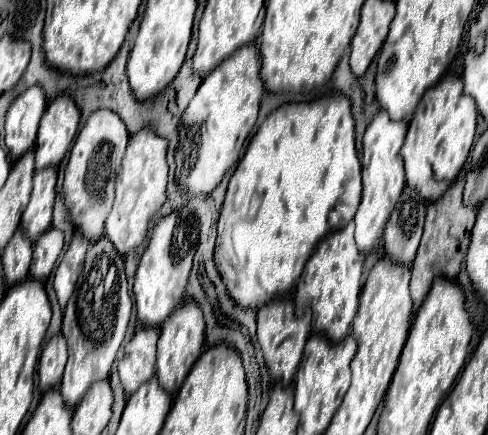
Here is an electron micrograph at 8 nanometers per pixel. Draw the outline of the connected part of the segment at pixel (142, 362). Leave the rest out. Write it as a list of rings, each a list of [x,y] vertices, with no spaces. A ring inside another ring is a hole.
[[[136,328],[130,342],[124,346],[124,358],[118,364],[120,382],[124,392],[130,396],[136,388],[148,382],[154,374],[156,364],[156,340],[158,328]]]

